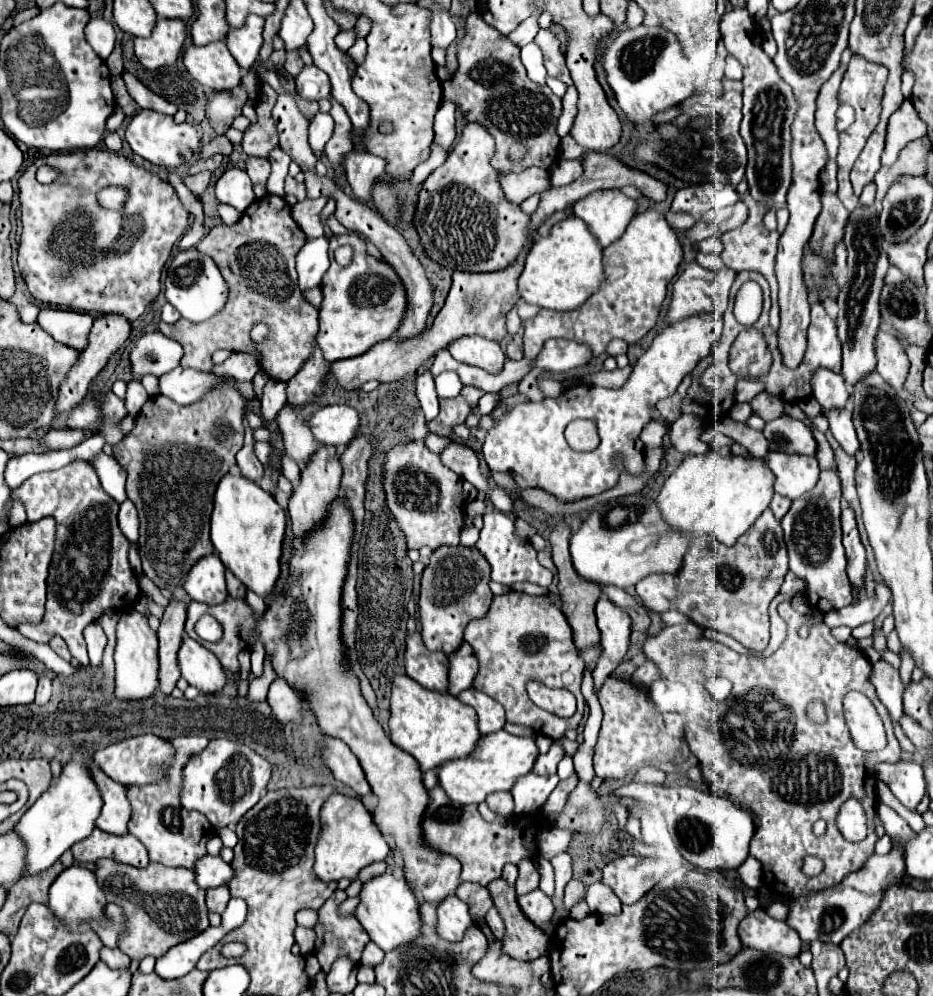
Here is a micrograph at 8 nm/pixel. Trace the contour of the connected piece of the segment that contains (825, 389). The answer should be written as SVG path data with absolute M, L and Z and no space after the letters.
M820 369L820 371L816 371L812 383L814 383L812 395L820 403L824 413L832 411L832 409L844 409L846 407L846 403L850 399L850 391L848 391L842 375Z

